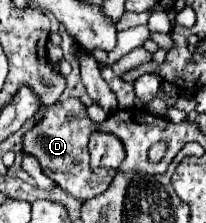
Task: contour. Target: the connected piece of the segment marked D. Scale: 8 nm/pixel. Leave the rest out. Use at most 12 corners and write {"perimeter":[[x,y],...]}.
{"perimeter":[[78,98],[50,106],[24,134],[42,172],[80,200],[102,194],[90,118]]}

